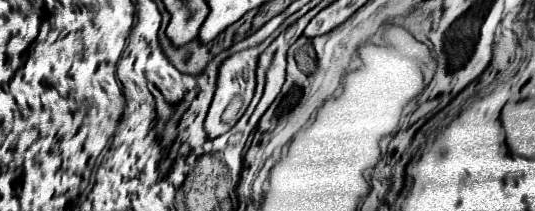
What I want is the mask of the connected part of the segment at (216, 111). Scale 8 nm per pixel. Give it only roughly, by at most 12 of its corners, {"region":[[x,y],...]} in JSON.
{"region":[[211,105],[205,131],[209,139],[233,127],[221,119],[227,105]]}

